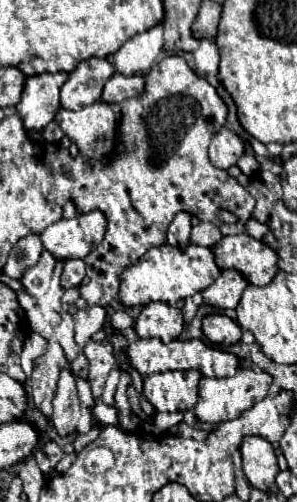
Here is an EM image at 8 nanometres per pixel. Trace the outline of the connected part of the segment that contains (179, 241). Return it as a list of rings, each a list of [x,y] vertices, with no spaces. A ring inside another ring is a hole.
[[[180,212],[172,224],[168,226],[168,232],[166,232],[166,242],[176,246],[176,248],[186,248],[190,242],[190,214],[188,212]]]

